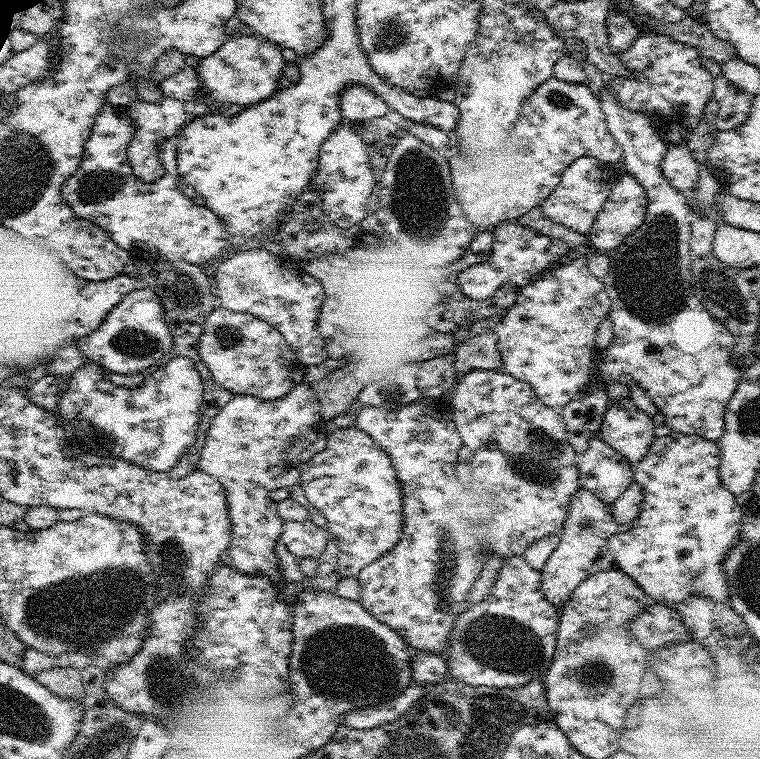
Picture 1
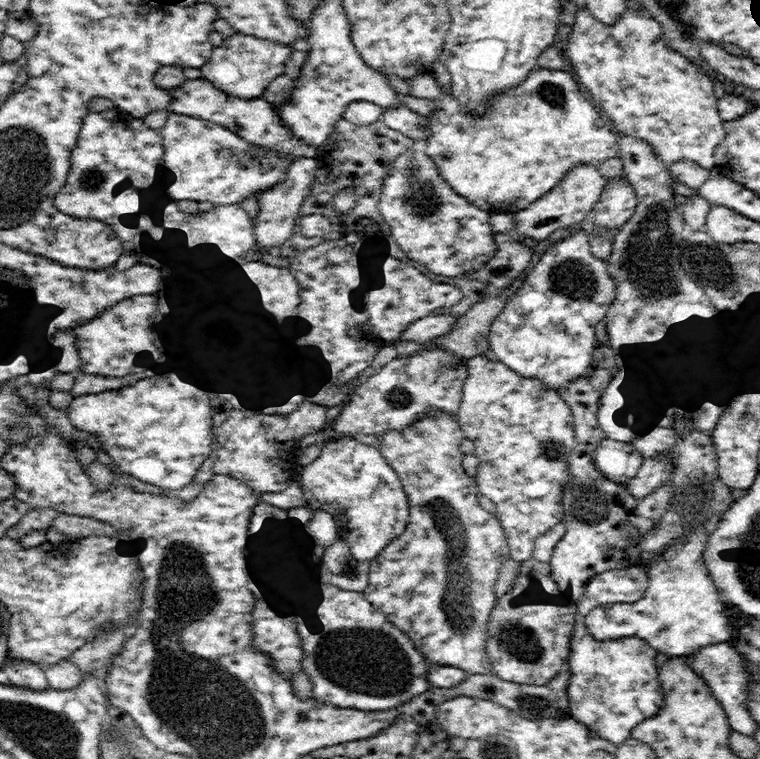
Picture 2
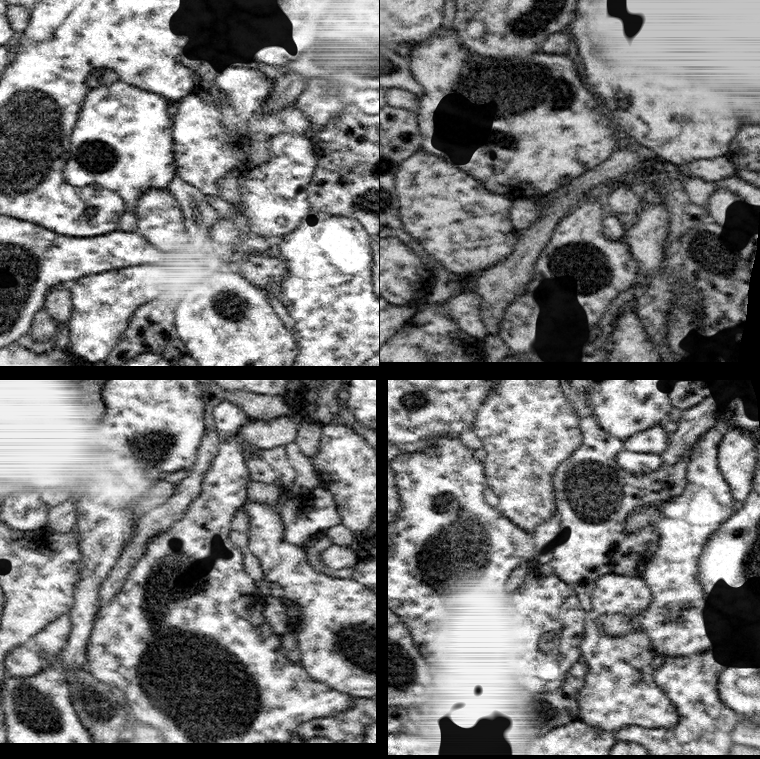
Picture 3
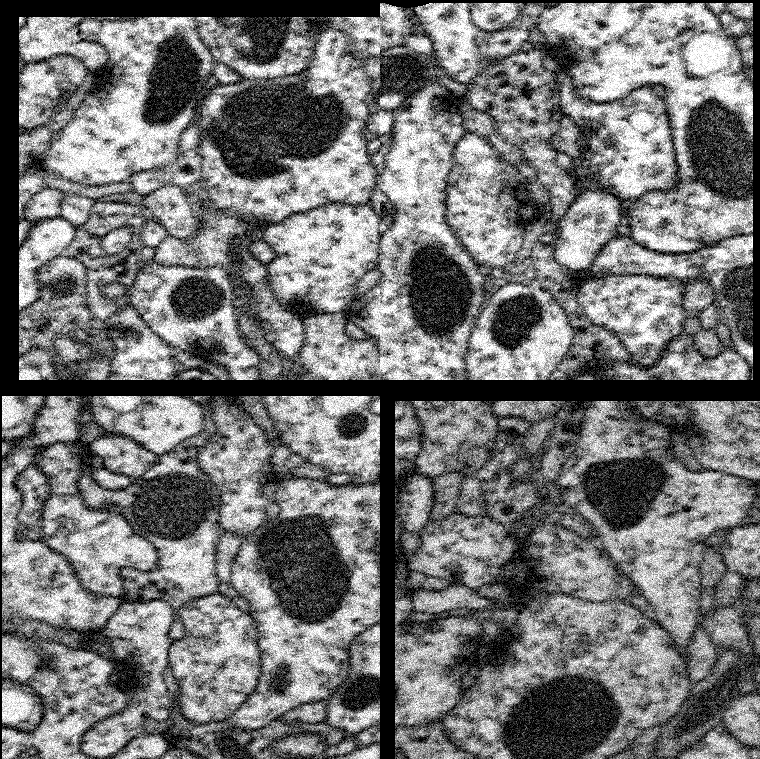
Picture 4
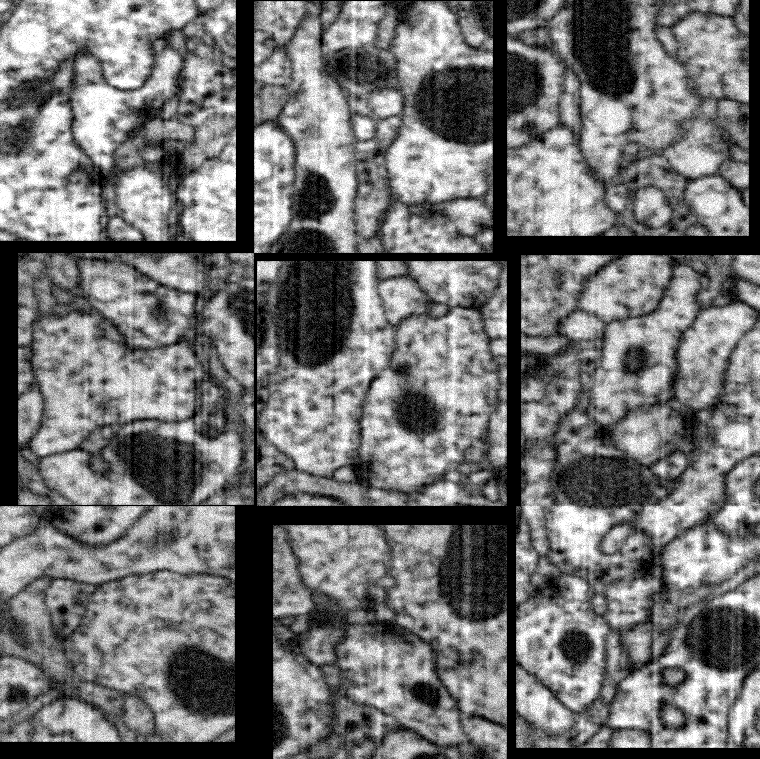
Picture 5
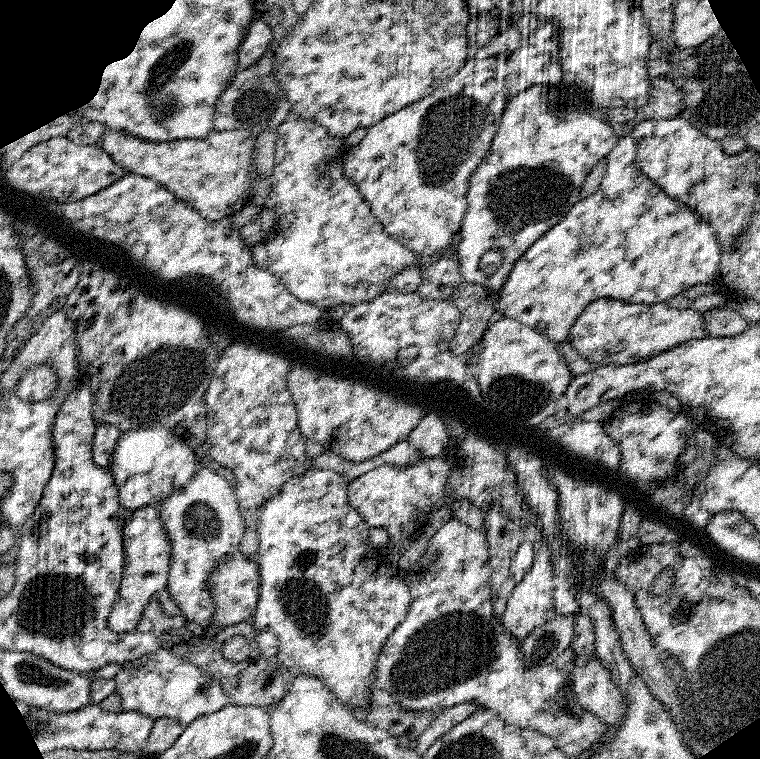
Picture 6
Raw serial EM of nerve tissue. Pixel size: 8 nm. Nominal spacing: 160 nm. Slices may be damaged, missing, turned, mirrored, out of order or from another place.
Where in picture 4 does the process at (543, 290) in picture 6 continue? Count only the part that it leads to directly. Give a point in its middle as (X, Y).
(724, 417)

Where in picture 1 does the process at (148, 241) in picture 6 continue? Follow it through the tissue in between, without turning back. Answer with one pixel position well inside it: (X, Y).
(420, 588)

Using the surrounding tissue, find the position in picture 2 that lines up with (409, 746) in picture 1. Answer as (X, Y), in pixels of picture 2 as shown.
(422, 745)

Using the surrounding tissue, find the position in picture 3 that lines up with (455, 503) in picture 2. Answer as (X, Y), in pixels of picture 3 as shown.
(458, 501)

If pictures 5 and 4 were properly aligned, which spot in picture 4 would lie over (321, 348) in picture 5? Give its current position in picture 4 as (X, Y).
(434, 343)

